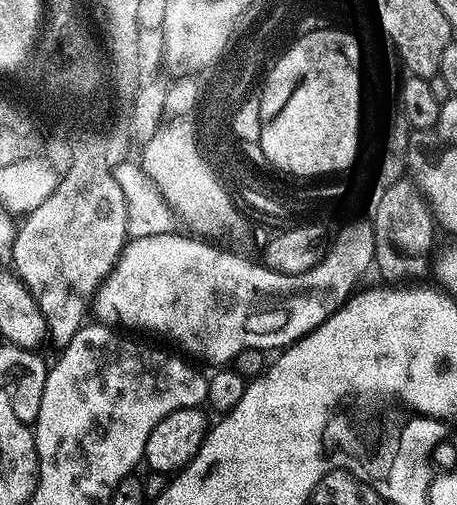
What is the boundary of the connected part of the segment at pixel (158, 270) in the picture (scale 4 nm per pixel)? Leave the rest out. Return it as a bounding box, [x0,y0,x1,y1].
[94,231,296,366]

